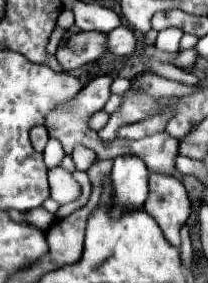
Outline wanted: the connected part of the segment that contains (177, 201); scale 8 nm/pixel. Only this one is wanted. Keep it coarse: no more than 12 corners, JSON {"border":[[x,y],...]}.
{"border":[[149,174],[143,210],[179,248],[191,202],[177,176]]}

